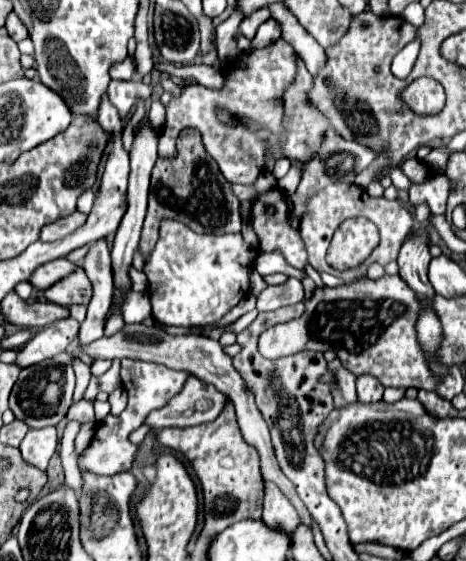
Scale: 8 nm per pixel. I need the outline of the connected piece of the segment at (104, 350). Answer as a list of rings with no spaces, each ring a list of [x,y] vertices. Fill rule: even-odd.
[[[125,324],[123,334],[115,334],[111,338],[103,336],[103,338],[91,342],[89,346],[81,346],[81,352],[89,354],[93,358],[107,358],[107,360],[113,360],[113,358],[119,358],[119,360],[123,360],[123,358],[143,358],[145,362],[159,362],[159,364],[163,364],[163,366],[173,370],[187,370],[189,374],[193,374],[193,376],[201,378],[203,382],[215,386],[221,394],[225,394],[233,402],[235,412],[237,412],[237,420],[239,420],[239,428],[243,432],[243,438],[247,442],[251,442],[259,450],[263,478],[273,480],[283,490],[283,494],[287,494],[287,498],[291,498],[291,504],[295,506],[295,510],[301,516],[301,524],[305,524],[307,528],[313,526],[309,510],[303,506],[303,502],[295,494],[295,488],[291,486],[291,482],[287,482],[285,474],[277,466],[275,452],[273,452],[273,446],[271,446],[269,428],[263,422],[263,416],[259,414],[259,408],[255,406],[253,394],[249,392],[249,388],[243,382],[241,374],[235,370],[233,358],[229,354],[225,354],[225,350],[221,348],[221,344],[217,340],[209,340],[209,338],[203,338],[203,336],[169,336],[169,334],[165,334],[157,326]]]

